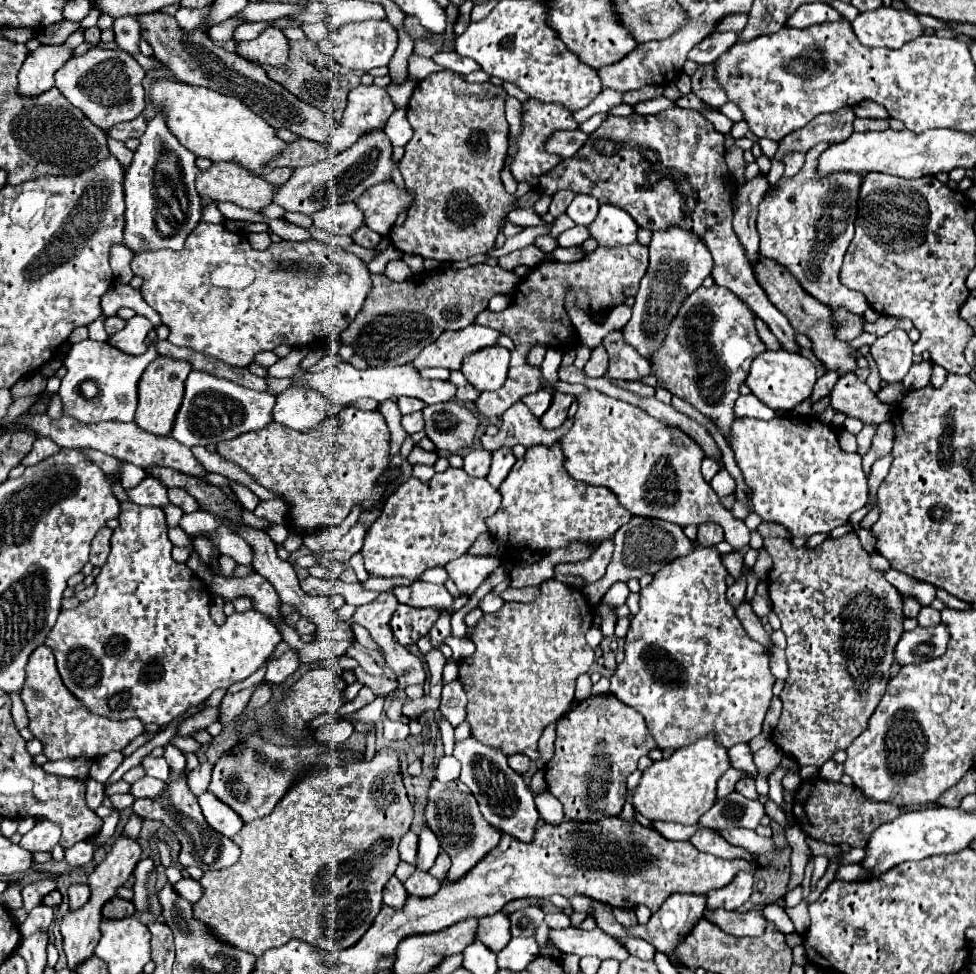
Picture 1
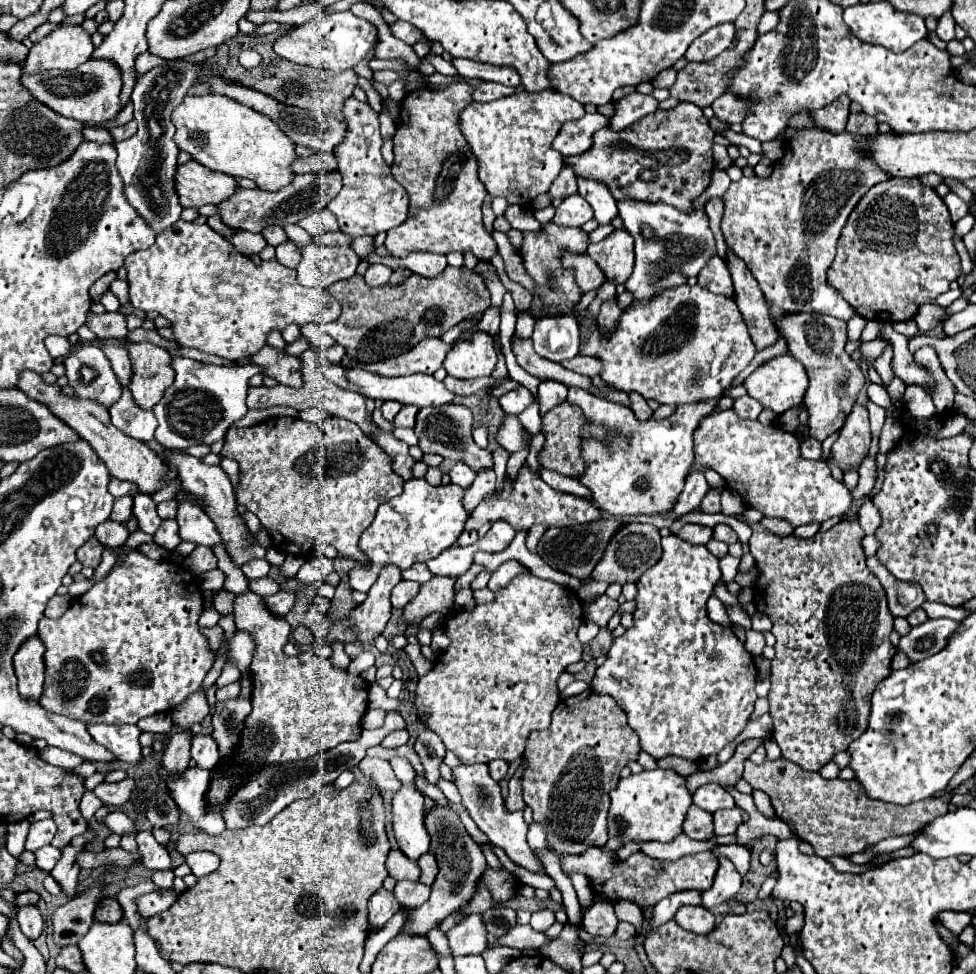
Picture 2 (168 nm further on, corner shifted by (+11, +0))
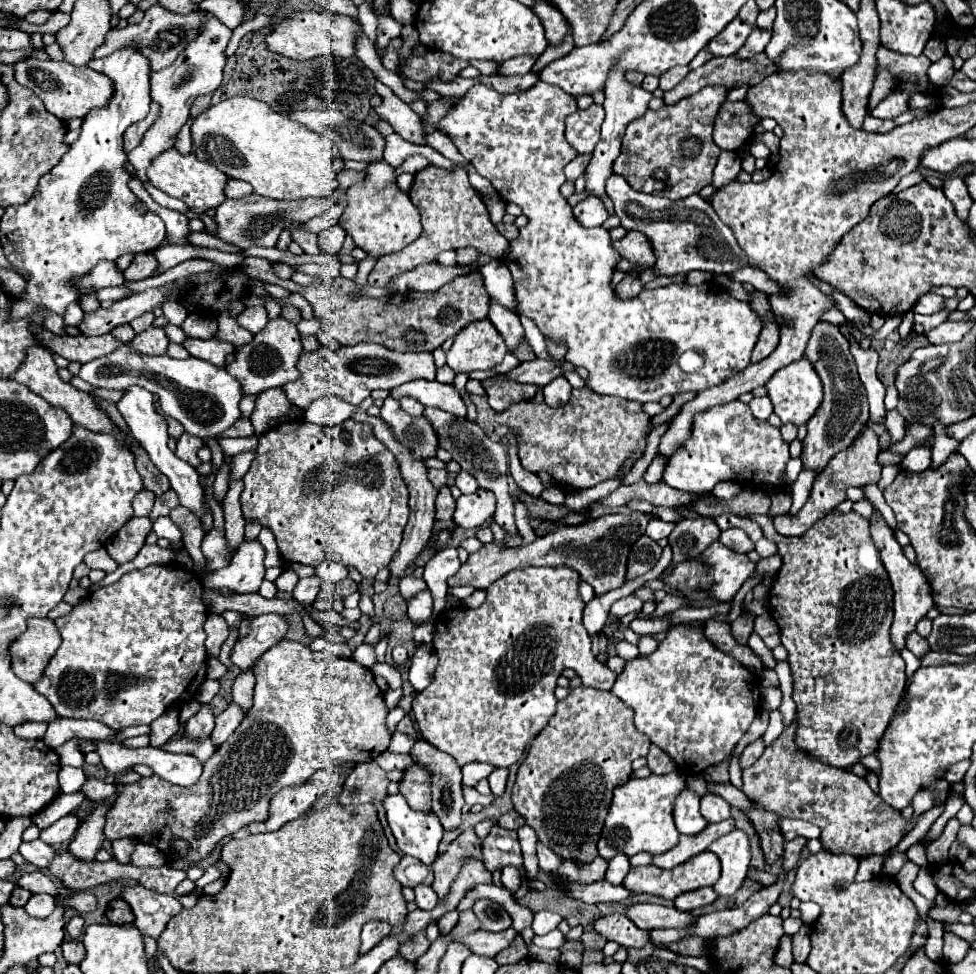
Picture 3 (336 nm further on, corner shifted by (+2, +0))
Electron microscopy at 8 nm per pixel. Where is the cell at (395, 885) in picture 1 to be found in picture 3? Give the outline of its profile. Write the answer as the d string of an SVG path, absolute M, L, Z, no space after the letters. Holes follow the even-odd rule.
M367 922L363 926L363 932L361 932L361 948L359 948L359 954L369 952L389 932L391 932L391 926L385 926L383 922Z

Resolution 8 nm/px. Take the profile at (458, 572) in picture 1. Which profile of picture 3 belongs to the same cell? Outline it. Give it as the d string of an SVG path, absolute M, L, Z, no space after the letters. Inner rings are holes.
M455 548L437 550L437 554L425 564L423 580L432 594L435 616L439 616L446 610L447 580L453 574L457 574L459 566L461 566L461 562L457 558Z

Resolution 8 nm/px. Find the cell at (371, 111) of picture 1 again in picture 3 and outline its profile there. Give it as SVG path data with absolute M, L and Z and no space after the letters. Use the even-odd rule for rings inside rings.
M387 162L369 164L367 178L359 184L353 184L347 190L347 208L339 220L341 228L351 234L357 248L365 250L371 258L381 258L409 246L421 236L419 210L413 206L409 196L393 180L393 168Z

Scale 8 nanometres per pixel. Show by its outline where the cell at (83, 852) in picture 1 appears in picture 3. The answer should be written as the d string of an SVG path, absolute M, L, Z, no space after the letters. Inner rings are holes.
M33 840L33 842L23 842L19 846L19 852L23 854L23 858L31 864L35 864L37 868L47 868L49 862L53 860L53 854L55 854L55 848L45 844L43 840Z

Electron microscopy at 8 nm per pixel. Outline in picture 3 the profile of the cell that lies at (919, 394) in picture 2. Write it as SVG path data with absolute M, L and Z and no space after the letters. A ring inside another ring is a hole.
M935 422L933 430L935 438L930 467L935 469L943 464L951 453L957 450L960 442L948 437L945 434L945 427L940 422Z

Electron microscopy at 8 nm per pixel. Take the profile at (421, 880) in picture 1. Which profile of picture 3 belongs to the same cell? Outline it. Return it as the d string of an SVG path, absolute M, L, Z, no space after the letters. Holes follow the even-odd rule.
M417 886L417 890L415 890L415 902L417 902L417 906L421 910L433 910L437 906L439 898L433 892L431 886Z

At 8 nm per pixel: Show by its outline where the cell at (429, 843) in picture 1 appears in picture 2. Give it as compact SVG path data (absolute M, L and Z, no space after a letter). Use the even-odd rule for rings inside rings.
M394 756L390 760L390 766L402 782L402 788L392 800L392 828L400 850L410 860L418 860L430 848L430 838L424 828L424 796L414 786L416 772L406 758Z

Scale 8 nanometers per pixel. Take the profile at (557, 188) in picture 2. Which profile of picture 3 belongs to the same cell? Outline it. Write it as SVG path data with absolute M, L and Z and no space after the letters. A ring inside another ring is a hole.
M577 154L577 158L573 158L573 160L565 166L565 176L567 176L567 180L575 182L577 176L581 176L581 174L585 172L585 166L589 164L589 160L591 160L591 154Z

